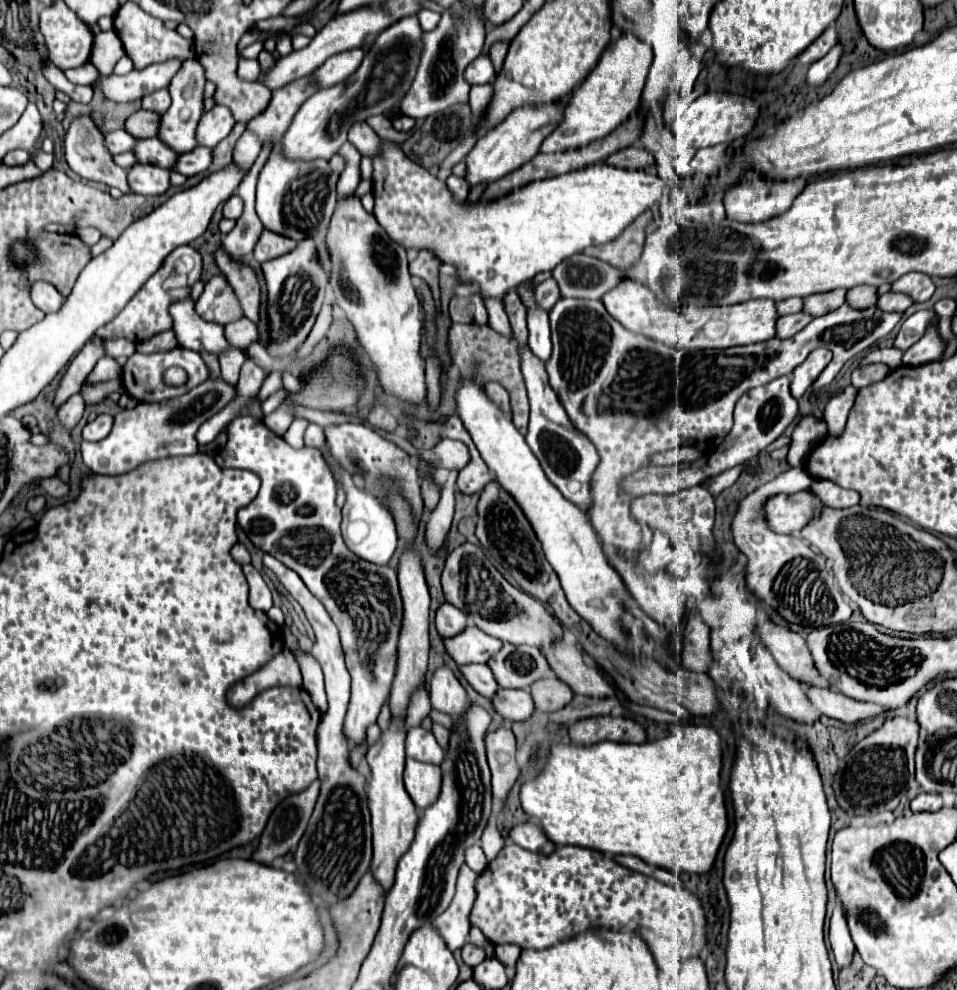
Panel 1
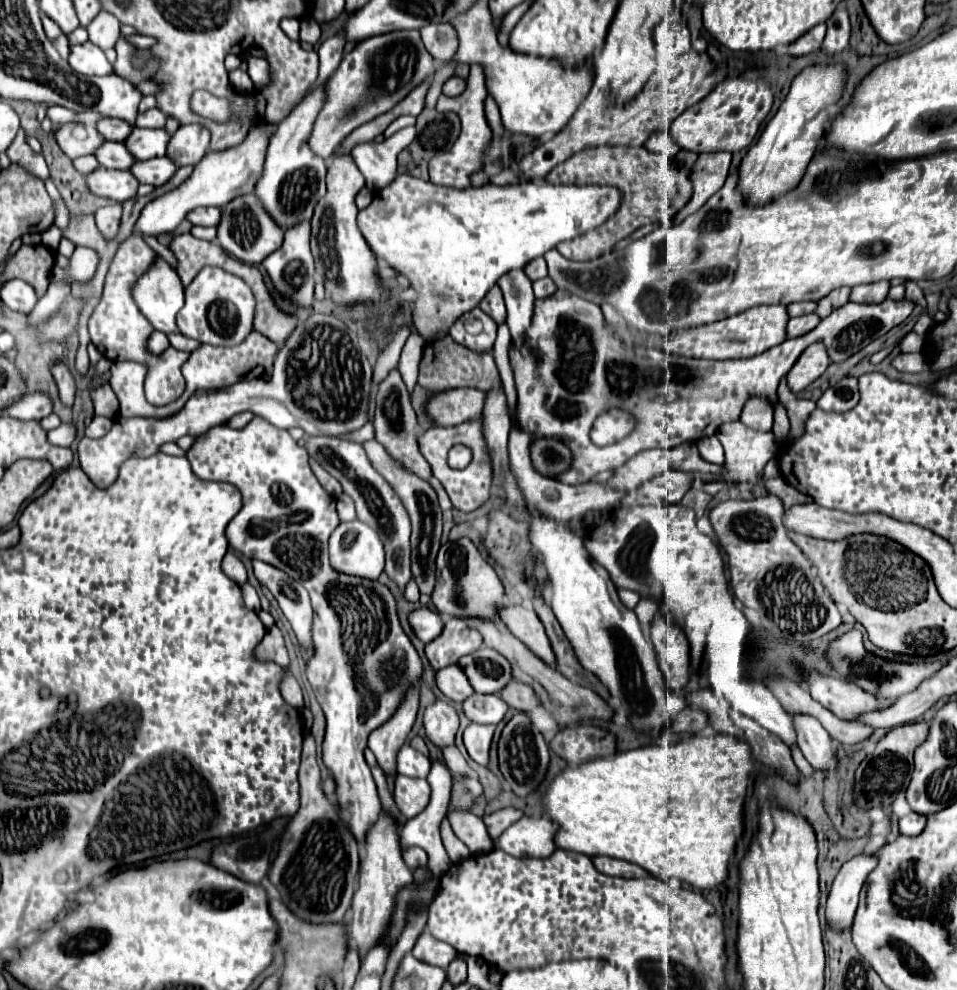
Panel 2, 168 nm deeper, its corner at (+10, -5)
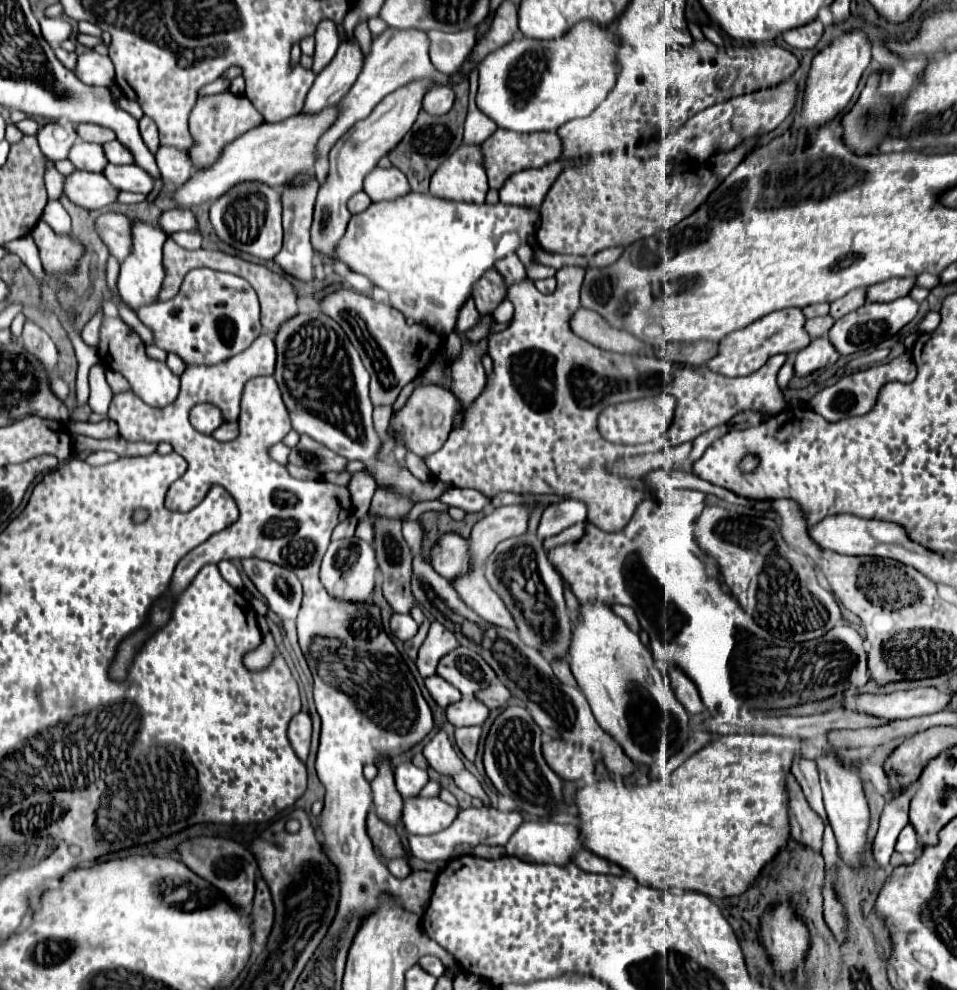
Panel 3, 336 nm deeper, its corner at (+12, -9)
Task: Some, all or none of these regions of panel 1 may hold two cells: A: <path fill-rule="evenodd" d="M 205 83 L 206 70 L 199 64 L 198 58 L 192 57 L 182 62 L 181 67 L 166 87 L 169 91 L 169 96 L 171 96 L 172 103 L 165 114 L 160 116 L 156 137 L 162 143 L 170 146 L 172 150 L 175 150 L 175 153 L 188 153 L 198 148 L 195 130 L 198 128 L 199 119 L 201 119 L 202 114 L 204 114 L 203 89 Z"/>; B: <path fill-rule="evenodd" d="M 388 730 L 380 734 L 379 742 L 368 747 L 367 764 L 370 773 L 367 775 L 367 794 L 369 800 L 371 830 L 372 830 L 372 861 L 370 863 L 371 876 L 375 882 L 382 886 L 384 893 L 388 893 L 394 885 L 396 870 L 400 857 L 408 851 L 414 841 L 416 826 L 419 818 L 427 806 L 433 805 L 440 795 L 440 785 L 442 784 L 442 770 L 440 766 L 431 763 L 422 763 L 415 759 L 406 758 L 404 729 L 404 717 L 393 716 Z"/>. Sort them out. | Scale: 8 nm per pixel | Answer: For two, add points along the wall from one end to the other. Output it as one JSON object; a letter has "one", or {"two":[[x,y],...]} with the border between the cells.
{"A":"one","B":{"two":[[406,758],[403,767],[403,786],[414,807],[420,813]]}}

